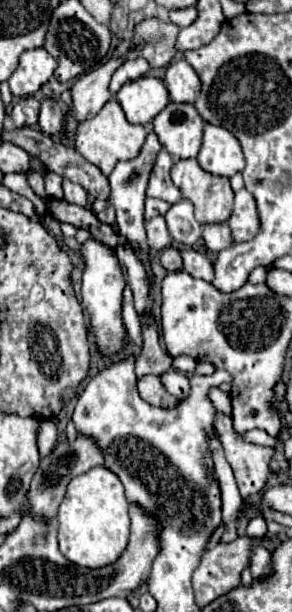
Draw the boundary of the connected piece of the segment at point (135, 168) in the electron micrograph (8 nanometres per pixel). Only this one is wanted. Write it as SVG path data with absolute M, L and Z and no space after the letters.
M154 131L148 133L146 137L146 143L140 151L140 155L132 161L122 161L114 167L112 175L108 177L110 181L110 187L112 187L112 193L110 193L110 199L108 201L102 201L95 199L91 205L91 211L94 214L98 214L100 211L104 210L104 207L112 205L116 209L116 227L120 229L120 233L130 241L130 245L134 247L138 259L142 261L142 265L146 267L150 279L154 277L152 275L152 267L150 263L146 261L148 257L148 243L146 243L146 231L144 231L144 199L146 199L146 185L148 185L148 179L150 179L150 171L154 167L154 159L158 155L158 151L162 149L162 145L158 143L158 137L154 135Z

